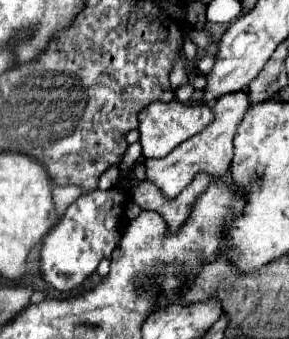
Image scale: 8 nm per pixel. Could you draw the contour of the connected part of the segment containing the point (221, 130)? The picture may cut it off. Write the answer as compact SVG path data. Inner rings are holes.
M225 94L221 96L215 104L215 122L211 122L211 126L207 126L207 130L195 134L193 138L181 142L175 150L171 150L167 156L163 158L149 158L145 162L147 166L147 180L155 182L165 194L167 198L175 198L175 194L179 194L179 190L183 190L183 186L187 186L187 182L191 182L191 178L197 172L207 172L215 178L223 176L233 160L233 140L237 134L239 124L243 122L245 112L251 108L249 96L247 94Z

